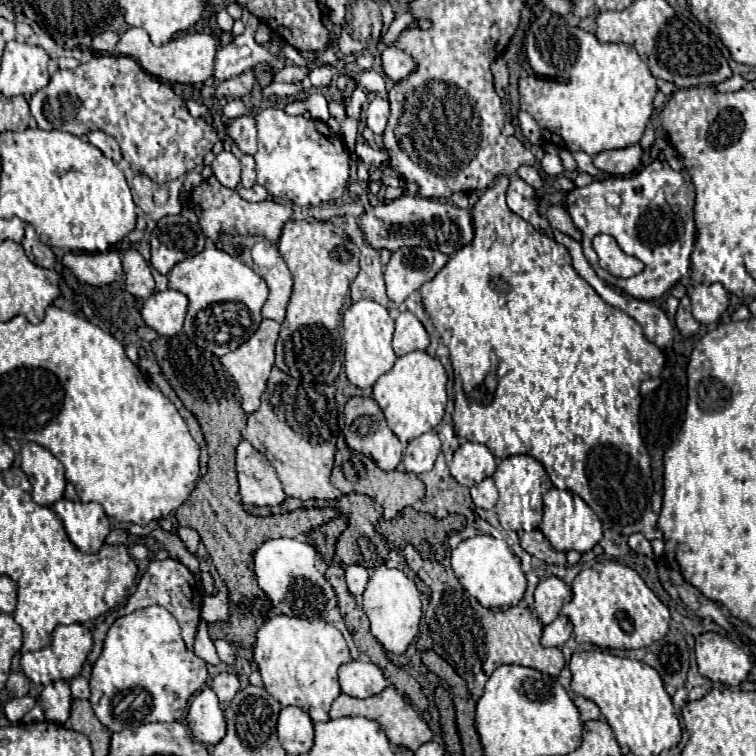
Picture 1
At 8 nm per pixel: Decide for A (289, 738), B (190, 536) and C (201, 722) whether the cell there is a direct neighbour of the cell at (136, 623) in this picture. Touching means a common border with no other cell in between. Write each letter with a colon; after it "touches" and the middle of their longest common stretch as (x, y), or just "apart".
A: apart
B: apart
C: touches (191, 697)

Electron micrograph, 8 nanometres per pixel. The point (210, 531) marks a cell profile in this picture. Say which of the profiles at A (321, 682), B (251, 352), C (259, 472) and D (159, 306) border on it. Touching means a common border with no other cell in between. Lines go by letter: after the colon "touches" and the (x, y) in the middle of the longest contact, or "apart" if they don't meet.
A: touches (256, 635)
B: touches (236, 390)
C: touches (236, 472)
D: touches (167, 336)

